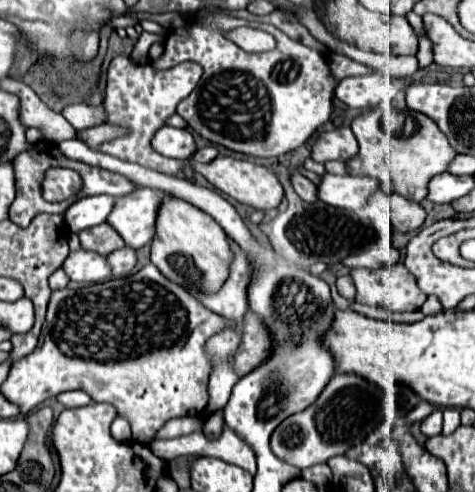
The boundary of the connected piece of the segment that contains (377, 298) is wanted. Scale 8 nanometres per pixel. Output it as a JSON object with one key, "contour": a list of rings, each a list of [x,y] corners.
{"contour":[[[402,263],[382,269],[350,269],[356,285],[356,301],[384,307],[388,311],[418,311],[426,293],[418,287],[416,277]]]}

